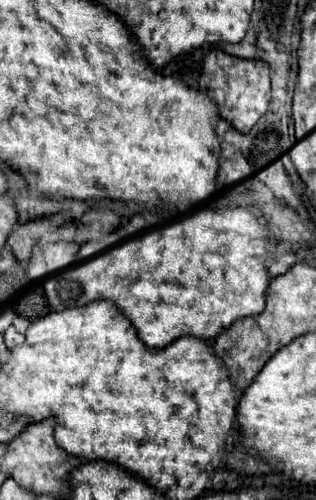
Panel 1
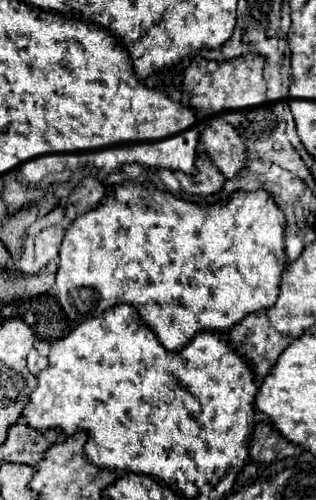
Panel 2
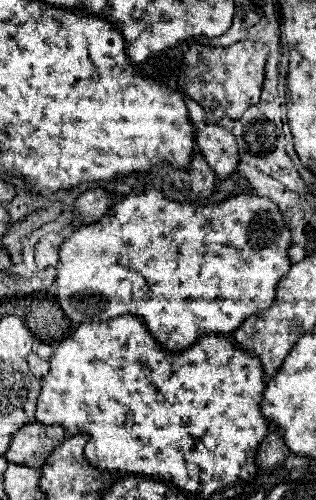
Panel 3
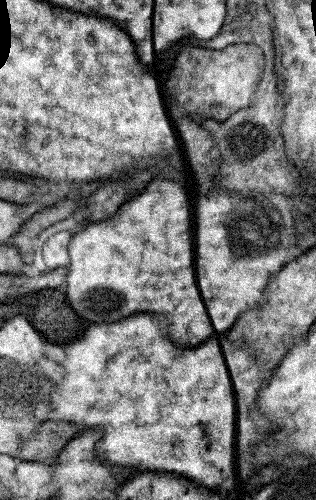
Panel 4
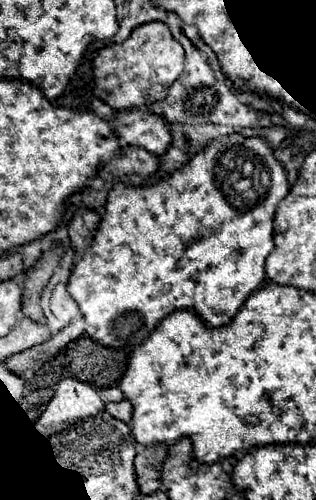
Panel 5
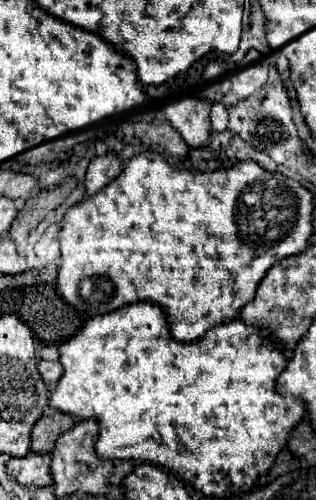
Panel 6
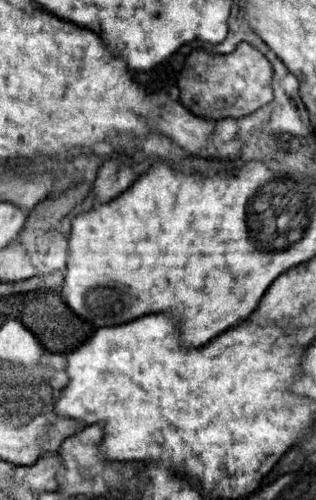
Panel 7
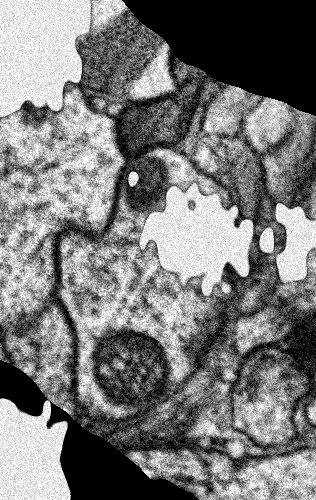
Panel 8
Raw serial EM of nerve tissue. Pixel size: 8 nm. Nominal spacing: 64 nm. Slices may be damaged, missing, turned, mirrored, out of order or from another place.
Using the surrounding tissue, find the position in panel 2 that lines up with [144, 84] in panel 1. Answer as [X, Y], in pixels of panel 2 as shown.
[129, 92]

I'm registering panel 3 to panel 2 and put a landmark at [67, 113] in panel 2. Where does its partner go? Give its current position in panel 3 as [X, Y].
[64, 102]

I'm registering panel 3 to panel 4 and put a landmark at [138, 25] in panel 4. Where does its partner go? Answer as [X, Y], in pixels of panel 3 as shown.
[131, 26]

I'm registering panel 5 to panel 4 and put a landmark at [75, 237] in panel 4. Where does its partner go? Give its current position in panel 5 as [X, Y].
[70, 283]

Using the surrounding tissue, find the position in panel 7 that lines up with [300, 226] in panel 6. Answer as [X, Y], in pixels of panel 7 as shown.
[309, 231]

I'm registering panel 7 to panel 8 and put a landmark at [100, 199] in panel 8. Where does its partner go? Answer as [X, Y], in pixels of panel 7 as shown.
[147, 331]

